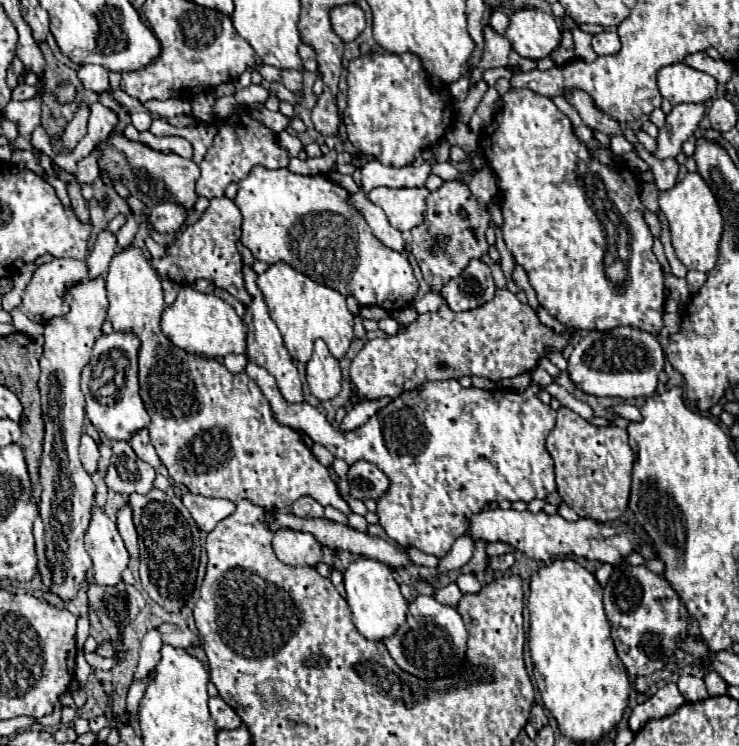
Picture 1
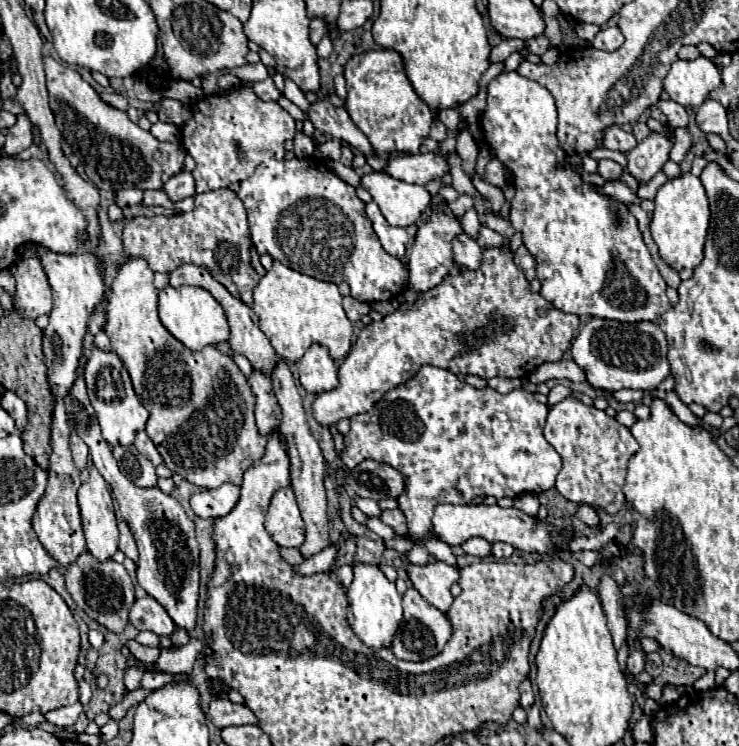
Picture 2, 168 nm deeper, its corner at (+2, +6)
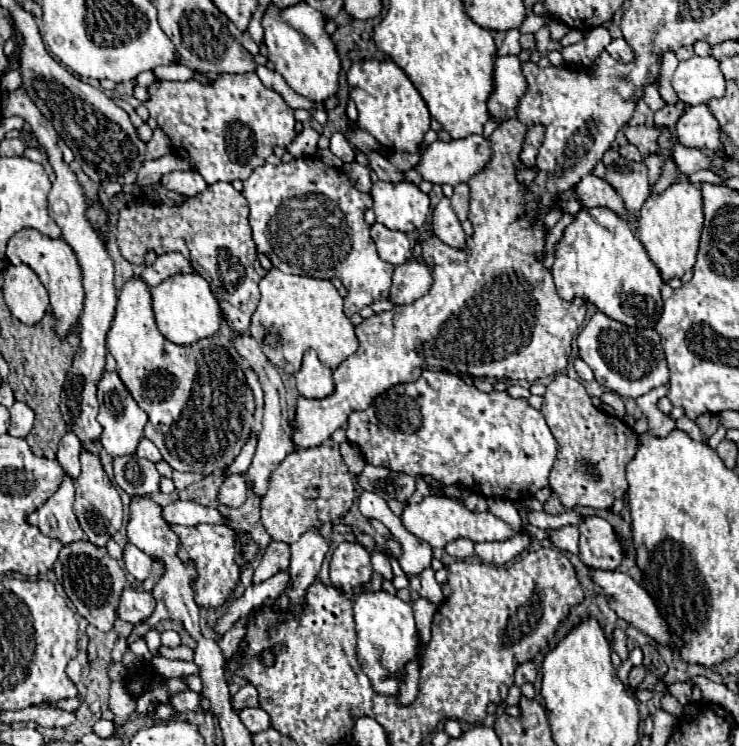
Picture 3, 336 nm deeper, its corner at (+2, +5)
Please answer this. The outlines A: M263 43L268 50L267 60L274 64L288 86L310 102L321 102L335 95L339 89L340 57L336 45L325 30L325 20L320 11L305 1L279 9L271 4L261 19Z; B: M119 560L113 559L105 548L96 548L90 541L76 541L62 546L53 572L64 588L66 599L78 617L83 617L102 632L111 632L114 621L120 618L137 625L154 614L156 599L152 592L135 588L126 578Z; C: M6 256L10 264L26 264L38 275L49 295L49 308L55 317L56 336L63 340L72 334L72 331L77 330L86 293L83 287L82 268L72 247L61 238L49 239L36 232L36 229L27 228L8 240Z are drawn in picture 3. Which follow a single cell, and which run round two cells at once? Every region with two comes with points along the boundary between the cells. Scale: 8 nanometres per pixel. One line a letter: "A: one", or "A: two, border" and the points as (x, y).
A: one
B: two, border (134, 588), (128, 587), (119, 597), (117, 604), (117, 615), (119, 617)
C: one

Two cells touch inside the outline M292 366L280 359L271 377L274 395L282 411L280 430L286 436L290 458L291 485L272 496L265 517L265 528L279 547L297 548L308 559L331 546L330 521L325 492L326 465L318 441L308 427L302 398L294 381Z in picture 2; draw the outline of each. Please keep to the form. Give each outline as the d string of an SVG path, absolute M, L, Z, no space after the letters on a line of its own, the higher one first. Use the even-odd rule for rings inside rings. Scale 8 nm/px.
M280 359L276 363L271 377L274 395L282 411L280 430L286 436L288 457L290 458L290 474L293 492L296 495L298 507L304 519L305 540L298 548L302 558L308 559L319 554L324 548L331 546L330 521L327 515L327 498L325 492L326 465L318 441L314 439L308 427L302 398L294 381L292 366Z
M292 485L272 496L265 528L279 547L299 548L305 540L305 524Z

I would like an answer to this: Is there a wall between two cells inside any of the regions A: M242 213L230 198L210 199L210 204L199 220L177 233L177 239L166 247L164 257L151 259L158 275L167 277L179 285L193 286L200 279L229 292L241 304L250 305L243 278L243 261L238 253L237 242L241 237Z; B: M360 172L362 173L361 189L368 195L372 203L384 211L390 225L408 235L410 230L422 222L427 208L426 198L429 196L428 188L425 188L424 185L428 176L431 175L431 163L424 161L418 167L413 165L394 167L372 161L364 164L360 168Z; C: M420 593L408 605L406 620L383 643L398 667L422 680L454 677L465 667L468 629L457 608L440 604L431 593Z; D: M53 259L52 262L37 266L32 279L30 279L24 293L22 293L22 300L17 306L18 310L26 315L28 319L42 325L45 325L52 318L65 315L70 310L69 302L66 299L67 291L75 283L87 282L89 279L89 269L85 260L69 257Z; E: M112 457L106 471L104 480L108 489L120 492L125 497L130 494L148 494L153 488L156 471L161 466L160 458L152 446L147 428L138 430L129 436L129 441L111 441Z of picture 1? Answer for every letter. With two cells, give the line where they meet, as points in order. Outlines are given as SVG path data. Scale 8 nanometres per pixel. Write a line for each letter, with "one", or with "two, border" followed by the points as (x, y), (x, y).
A: one
B: two, border (423, 186), (393, 188), (382, 185), (374, 187), (368, 194)
C: one
D: one
E: two, border (128, 441), (127, 443), (131, 449), (155, 469)

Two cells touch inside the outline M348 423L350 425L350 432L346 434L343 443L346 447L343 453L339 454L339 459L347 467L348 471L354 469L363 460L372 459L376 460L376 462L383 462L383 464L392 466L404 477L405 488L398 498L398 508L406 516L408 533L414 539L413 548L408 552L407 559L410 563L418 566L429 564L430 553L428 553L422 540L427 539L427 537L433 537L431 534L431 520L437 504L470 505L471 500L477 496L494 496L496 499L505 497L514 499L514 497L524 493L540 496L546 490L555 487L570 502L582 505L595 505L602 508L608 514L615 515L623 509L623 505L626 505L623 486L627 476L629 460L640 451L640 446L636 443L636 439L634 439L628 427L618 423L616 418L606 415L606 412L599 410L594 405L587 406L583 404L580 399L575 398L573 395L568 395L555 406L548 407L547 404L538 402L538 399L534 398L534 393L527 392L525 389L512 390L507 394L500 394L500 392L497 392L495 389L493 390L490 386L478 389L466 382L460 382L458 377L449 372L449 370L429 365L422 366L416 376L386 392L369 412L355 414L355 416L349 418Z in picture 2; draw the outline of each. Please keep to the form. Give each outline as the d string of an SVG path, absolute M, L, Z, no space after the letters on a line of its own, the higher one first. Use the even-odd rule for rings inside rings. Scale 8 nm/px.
M425 365L418 370L416 376L413 376L410 380L404 382L404 384L400 384L400 386L396 386L396 388L392 388L392 390L386 392L369 412L355 414L355 416L348 419L350 432L348 432L344 438L343 444L345 444L346 447L343 453L339 454L339 459L347 467L348 471L354 469L363 460L372 459L376 460L376 462L383 462L383 464L392 466L392 468L398 470L400 475L404 477L405 488L398 498L398 508L400 508L404 516L406 516L408 533L410 533L410 537L414 539L413 548L408 552L407 559L414 565L424 566L425 564L429 564L430 553L428 553L422 540L427 539L427 537L433 537L431 534L431 520L437 504L470 505L471 500L477 496L494 496L496 499L505 497L514 499L514 497L524 493L540 496L546 492L546 490L555 487L556 476L558 476L562 469L562 458L560 454L556 452L555 448L553 448L552 444L546 441L546 437L543 434L548 411L549 407L547 404L538 402L538 399L534 398L534 393L527 392L525 389L512 390L507 394L500 394L500 392L497 392L495 389L493 390L490 386L478 389L470 386L470 384L466 382L460 382L458 377L452 374L452 372L449 372L449 370Z
M568 395L549 407L543 434L562 458L562 469L556 476L555 488L566 500L595 505L612 515L623 509L626 505L623 486L629 460L640 451L628 427L594 405L587 406L580 399Z

